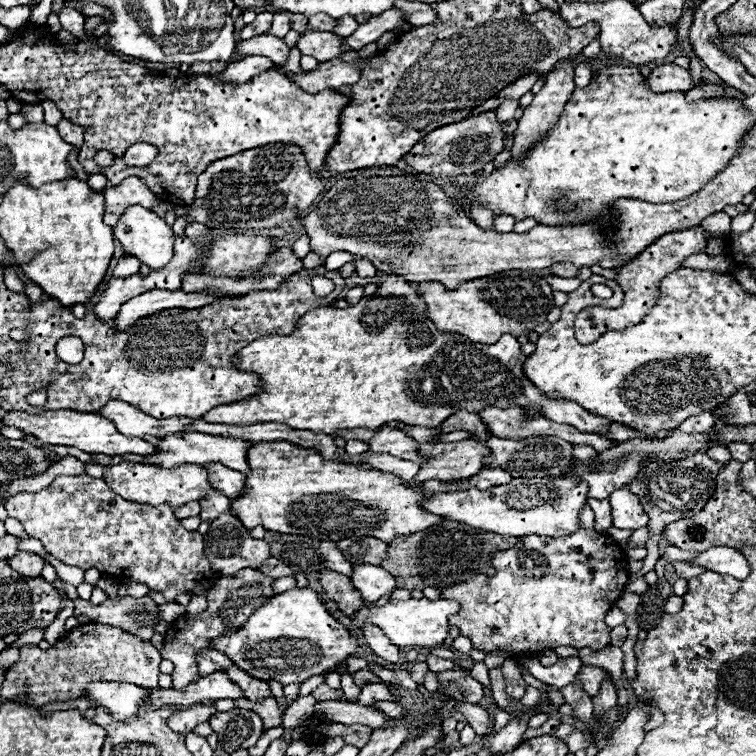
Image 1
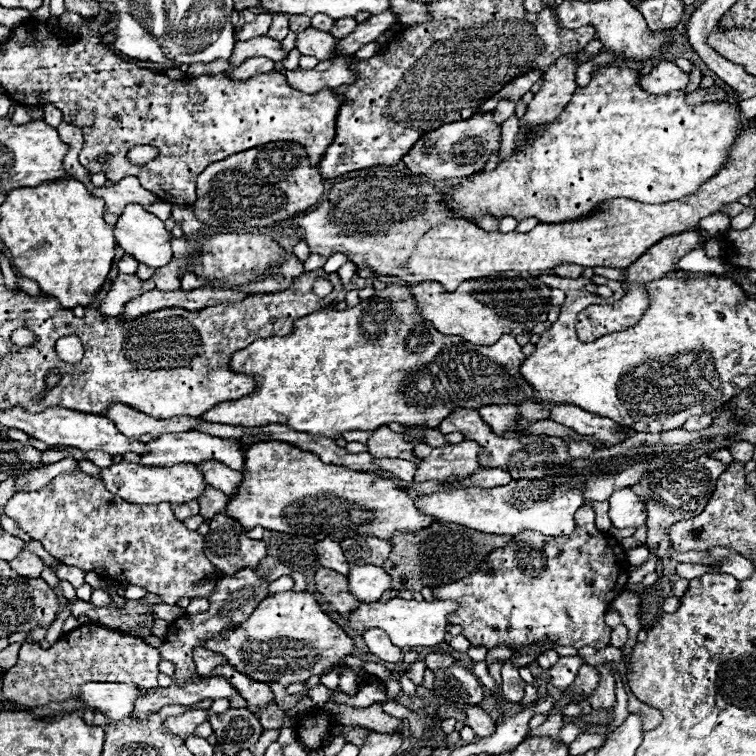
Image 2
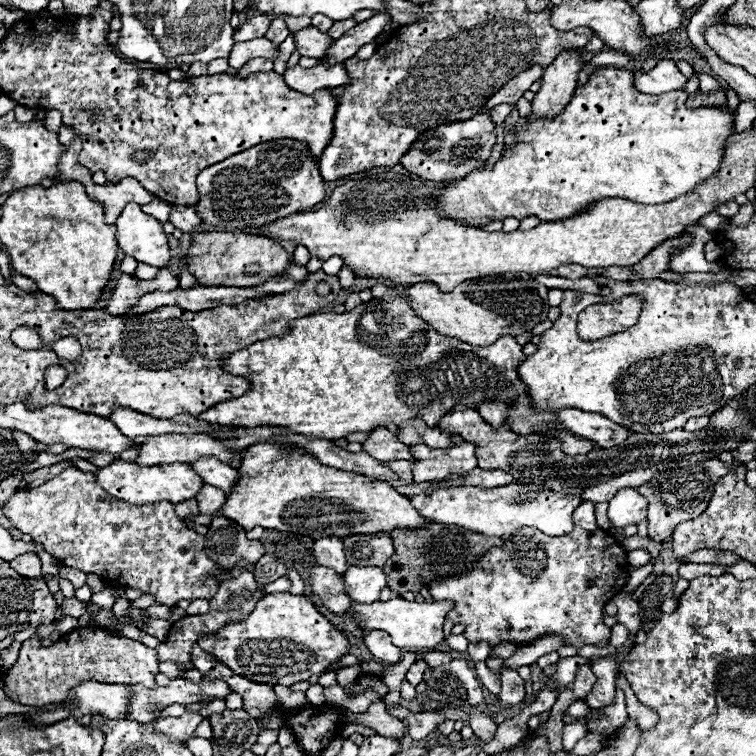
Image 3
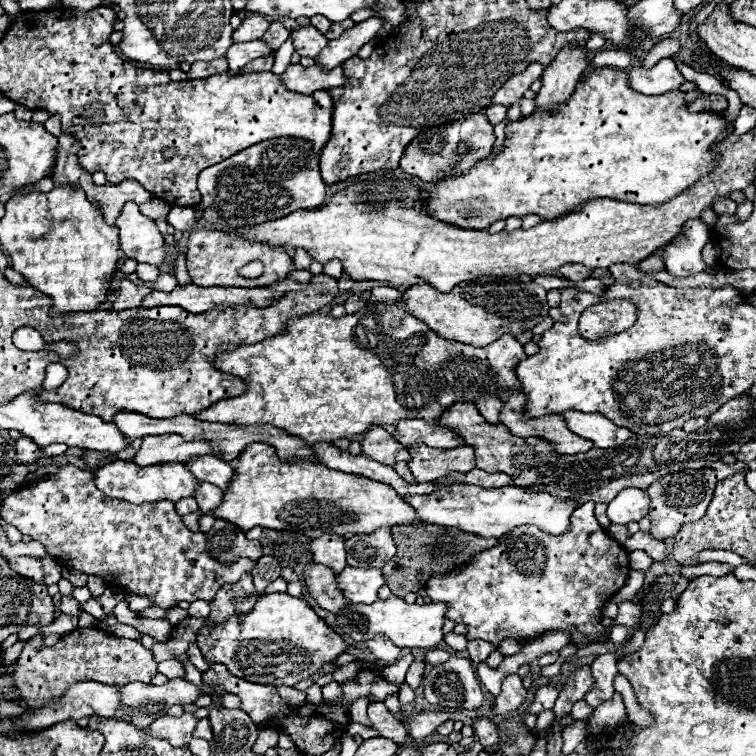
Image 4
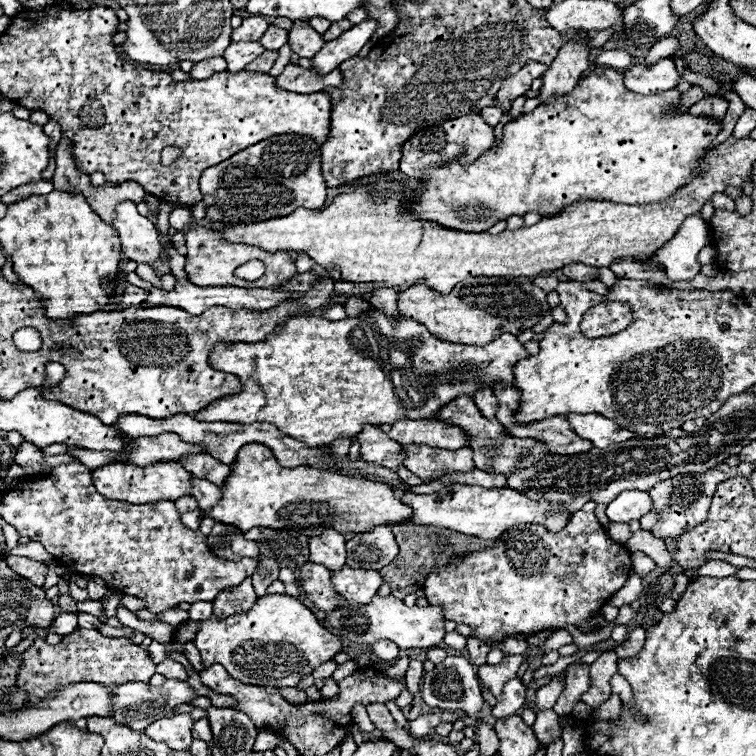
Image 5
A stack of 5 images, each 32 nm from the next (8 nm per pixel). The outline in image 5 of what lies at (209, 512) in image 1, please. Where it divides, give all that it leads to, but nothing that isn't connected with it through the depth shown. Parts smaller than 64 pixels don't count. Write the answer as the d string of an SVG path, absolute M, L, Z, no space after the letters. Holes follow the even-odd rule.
M194 478L194 488L192 488L192 496L198 500L198 508L202 512L208 512L210 508L214 508L220 498L222 498L222 490L220 486L212 486L212 482L204 482L200 478Z

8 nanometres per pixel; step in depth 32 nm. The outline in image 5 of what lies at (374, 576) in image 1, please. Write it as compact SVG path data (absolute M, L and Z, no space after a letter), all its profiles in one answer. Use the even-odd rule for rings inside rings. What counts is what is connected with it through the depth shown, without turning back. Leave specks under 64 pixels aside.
M348 566L332 572L332 582L336 592L340 592L348 602L358 604L370 604L378 588L384 584L378 570L354 570Z

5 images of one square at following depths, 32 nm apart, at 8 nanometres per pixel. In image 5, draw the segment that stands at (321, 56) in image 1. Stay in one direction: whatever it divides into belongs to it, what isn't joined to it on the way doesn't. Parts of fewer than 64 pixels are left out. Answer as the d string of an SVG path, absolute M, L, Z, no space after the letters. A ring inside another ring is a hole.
M300 20L296 26L288 30L288 42L300 58L314 58L324 46L324 38L316 30L312 30L306 22Z

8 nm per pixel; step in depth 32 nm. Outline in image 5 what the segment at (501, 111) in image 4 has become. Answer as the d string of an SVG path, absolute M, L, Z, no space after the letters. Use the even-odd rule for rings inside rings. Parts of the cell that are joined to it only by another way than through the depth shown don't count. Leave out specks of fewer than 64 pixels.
M488 106L488 108L484 108L480 114L484 116L484 120L486 120L490 126L496 126L506 112L504 112L502 108L498 108L498 106Z

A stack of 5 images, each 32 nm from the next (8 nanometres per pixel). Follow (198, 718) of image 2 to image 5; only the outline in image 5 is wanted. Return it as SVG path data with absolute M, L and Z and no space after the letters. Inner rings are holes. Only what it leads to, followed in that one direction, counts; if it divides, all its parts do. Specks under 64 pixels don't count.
M178 714L178 716L166 716L162 720L152 722L146 728L146 734L152 740L166 742L174 750L188 750L192 742L192 726L194 718L190 714Z

